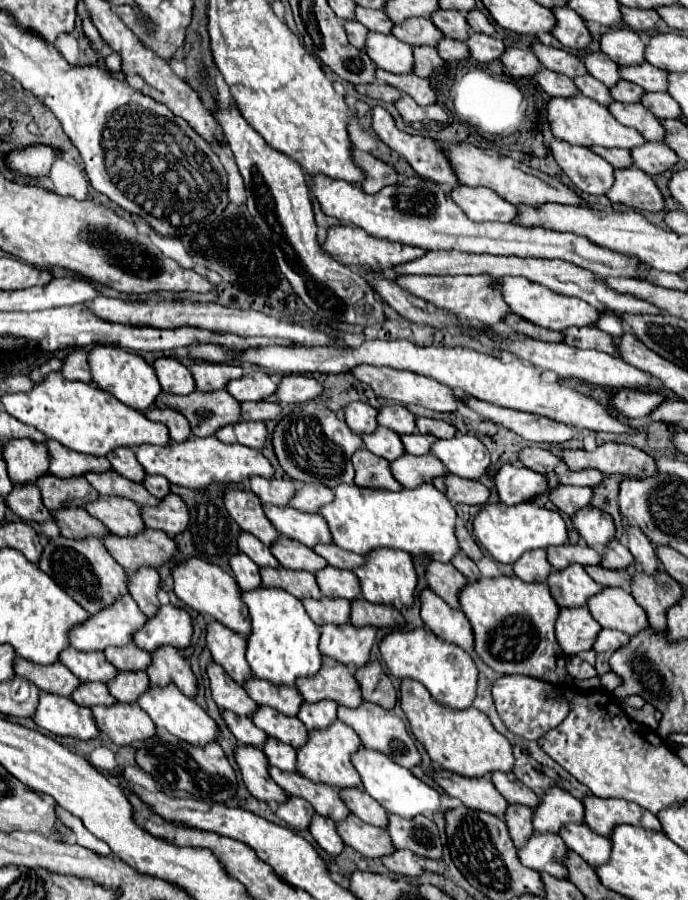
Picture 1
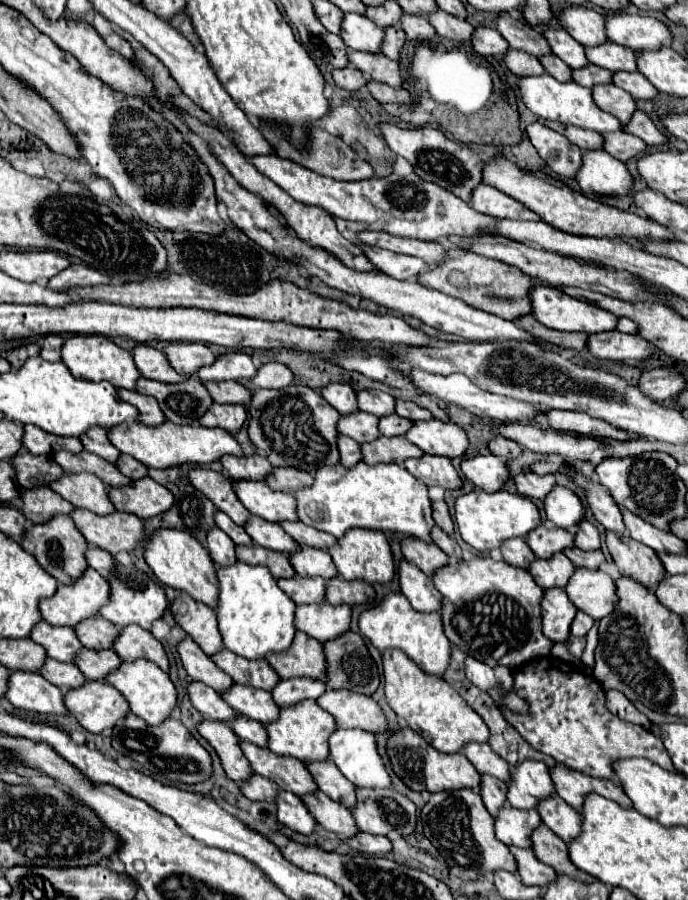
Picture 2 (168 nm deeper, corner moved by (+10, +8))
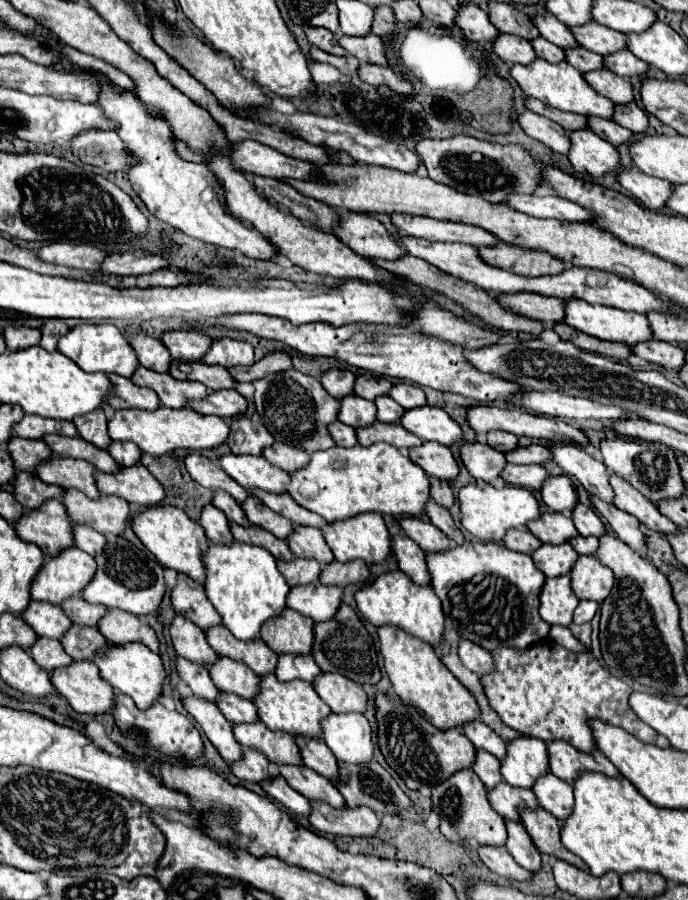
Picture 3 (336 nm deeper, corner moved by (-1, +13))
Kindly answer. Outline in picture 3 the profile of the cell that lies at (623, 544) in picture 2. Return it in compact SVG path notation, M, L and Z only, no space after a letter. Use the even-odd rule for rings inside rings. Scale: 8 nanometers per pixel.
M592 497L592 503L596 507L596 511L610 523L610 527L616 531L616 535L628 545L632 547L636 553L644 553L646 549L646 535L642 525L628 513L620 511L618 507L604 503L604 501L596 501L596 497Z

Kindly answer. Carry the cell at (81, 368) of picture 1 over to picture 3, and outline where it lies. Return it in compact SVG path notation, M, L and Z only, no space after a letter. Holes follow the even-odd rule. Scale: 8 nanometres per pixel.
M50 319L48 323L44 323L44 325L42 325L42 329L40 329L40 331L42 331L40 347L44 347L46 351L56 351L60 337L64 337L70 329L68 329L62 321L58 321L58 319Z

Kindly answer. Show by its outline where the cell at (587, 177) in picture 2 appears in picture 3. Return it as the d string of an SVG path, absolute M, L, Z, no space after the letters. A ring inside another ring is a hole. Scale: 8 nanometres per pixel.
M586 129L580 133L570 133L570 137L572 149L568 159L578 173L598 179L620 169L620 153L616 151L616 147L596 137L596 133Z

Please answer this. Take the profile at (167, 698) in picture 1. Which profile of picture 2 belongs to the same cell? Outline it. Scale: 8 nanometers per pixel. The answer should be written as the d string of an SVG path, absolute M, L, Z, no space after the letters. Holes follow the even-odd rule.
M141 658L137 662L123 662L117 670L107 674L105 682L115 686L123 694L123 698L129 702L131 712L137 714L139 718L143 718L145 722L149 722L151 726L161 724L171 714L171 710L177 706L177 690L173 686L173 682L169 680L167 672L163 672L161 668L157 668L157 664L153 664L145 658Z

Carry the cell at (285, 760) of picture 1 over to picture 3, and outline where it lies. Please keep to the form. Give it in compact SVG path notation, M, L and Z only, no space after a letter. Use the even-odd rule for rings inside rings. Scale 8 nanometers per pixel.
M222 693L220 701L216 705L224 713L224 717L234 725L236 723L258 723L260 721L256 705L252 701L236 697L232 693Z

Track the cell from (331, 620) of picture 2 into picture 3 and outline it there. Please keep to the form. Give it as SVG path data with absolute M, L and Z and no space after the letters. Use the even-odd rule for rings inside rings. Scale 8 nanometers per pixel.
M316 583L292 587L288 595L288 607L304 617L310 617L314 623L332 621L340 605L342 605L342 587L324 587Z

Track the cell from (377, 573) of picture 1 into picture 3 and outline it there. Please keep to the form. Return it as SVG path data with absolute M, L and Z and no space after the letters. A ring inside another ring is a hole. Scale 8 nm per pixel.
M378 513L352 517L352 521L336 521L336 525L328 523L328 529L322 529L322 533L340 563L356 559L366 563L382 563L392 551L390 533Z

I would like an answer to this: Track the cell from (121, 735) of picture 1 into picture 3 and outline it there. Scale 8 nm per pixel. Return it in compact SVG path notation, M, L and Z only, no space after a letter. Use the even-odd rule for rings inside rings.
M74 661L68 669L56 669L50 677L52 683L56 683L56 691L68 699L76 713L102 715L114 709L116 693L112 685L100 677L92 661Z

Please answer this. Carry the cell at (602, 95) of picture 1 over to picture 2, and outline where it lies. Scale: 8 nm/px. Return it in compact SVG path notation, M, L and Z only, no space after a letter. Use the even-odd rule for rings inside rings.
M545 54L545 56L539 58L539 62L543 64L545 72L551 74L553 78L557 78L561 82L569 82L571 80L571 68L561 58L557 58L555 54Z

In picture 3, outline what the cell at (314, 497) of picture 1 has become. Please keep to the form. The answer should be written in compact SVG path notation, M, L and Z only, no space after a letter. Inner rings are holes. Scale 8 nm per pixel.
M274 443L272 447L268 447L268 449L264 451L264 459L266 459L270 465L274 465L274 467L286 471L286 473L294 473L294 471L298 471L298 469L302 469L302 467L308 465L310 455L304 453L302 449L292 447L292 445Z

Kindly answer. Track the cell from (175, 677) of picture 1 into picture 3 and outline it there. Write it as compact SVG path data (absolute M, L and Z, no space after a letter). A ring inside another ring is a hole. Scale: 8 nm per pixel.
M110 609L106 617L100 619L98 631L112 643L112 645L126 645L126 643L144 643L154 653L160 653L160 641L156 631L132 613L124 613L120 609Z

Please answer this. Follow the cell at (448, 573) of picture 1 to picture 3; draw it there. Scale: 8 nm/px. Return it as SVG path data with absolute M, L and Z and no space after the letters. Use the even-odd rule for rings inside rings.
M404 517L400 521L404 533L420 545L420 549L424 553L440 553L446 551L450 547L450 541L444 533L440 533L440 529L436 529L428 519L422 517Z

